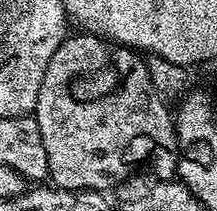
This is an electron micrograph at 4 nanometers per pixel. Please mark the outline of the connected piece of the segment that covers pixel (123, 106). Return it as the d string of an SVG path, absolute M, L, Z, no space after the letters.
M90 32L68 35L51 56L40 84L33 117L47 151L48 177L58 188L107 192L127 179L133 166L151 157L160 181L176 175L179 153L174 117L167 108L168 103L151 82L148 63L144 59L138 64L129 60L132 49L122 46L119 50L129 80L125 80L125 88L121 88L117 96L97 100L97 104L73 104L73 100L69 100L69 92L65 92L69 76L81 72L89 60L97 60L97 56L105 56L105 52L109 52L109 42L100 35Z

